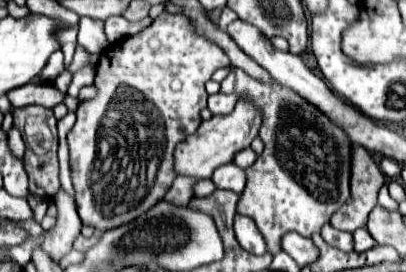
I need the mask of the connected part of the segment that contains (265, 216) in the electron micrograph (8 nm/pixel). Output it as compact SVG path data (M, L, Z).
M236 69L236 93L252 99L264 111L264 121L260 127L264 153L254 161L254 165L246 169L248 183L242 191L238 213L248 215L256 223L258 231L266 239L268 251L275 255L281 251L280 241L284 233L296 231L308 237L312 233L320 233L324 223L328 223L330 217L344 205L350 195L350 163L354 141L346 135L346 131L342 131L338 123L328 119L318 107L314 107L306 99L300 99L300 95L296 95L290 87L284 87L276 81L260 83L258 79L252 79L244 71Z

